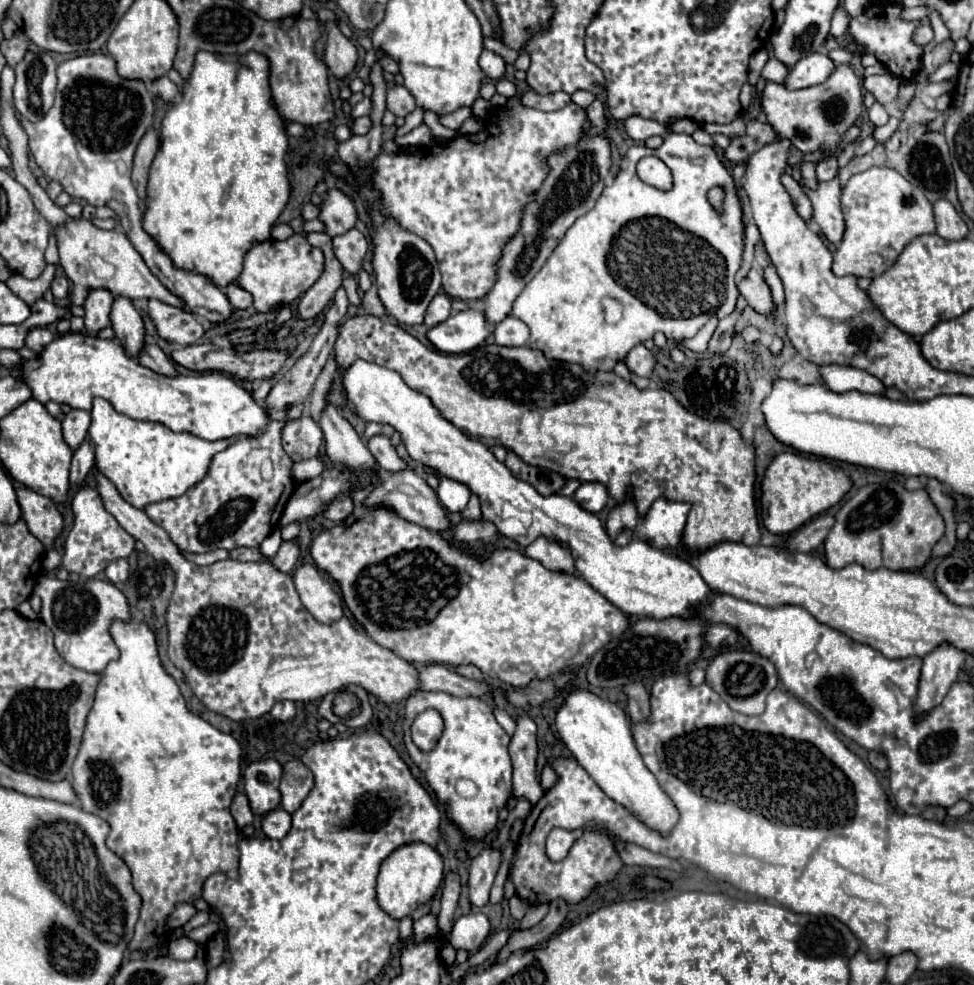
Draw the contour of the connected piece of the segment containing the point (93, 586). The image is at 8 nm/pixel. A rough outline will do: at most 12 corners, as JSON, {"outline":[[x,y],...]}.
{"outline":[[42,576],[34,592],[68,664],[104,672],[118,660],[114,620],[126,596],[96,578]]}

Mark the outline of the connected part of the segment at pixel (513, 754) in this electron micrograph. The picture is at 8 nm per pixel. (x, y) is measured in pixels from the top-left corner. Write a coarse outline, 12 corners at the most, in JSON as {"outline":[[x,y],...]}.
{"outline":[[520,716],[510,742],[514,796],[538,802],[536,724]]}

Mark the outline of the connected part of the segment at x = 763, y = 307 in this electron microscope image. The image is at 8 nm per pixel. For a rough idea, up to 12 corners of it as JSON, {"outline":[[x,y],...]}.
{"outline":[[754,264],[738,284],[748,306],[762,316],[774,314],[770,286]]}

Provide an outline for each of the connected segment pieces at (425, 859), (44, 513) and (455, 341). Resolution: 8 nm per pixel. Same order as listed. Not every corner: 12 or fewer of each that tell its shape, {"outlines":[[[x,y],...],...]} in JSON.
{"outlines":[[[424,842],[380,866],[377,900],[394,918],[436,894],[442,858]],[[16,496],[28,530],[50,550],[64,526],[54,500]],[[464,310],[428,330],[446,354],[478,348],[490,334],[484,312]]]}

